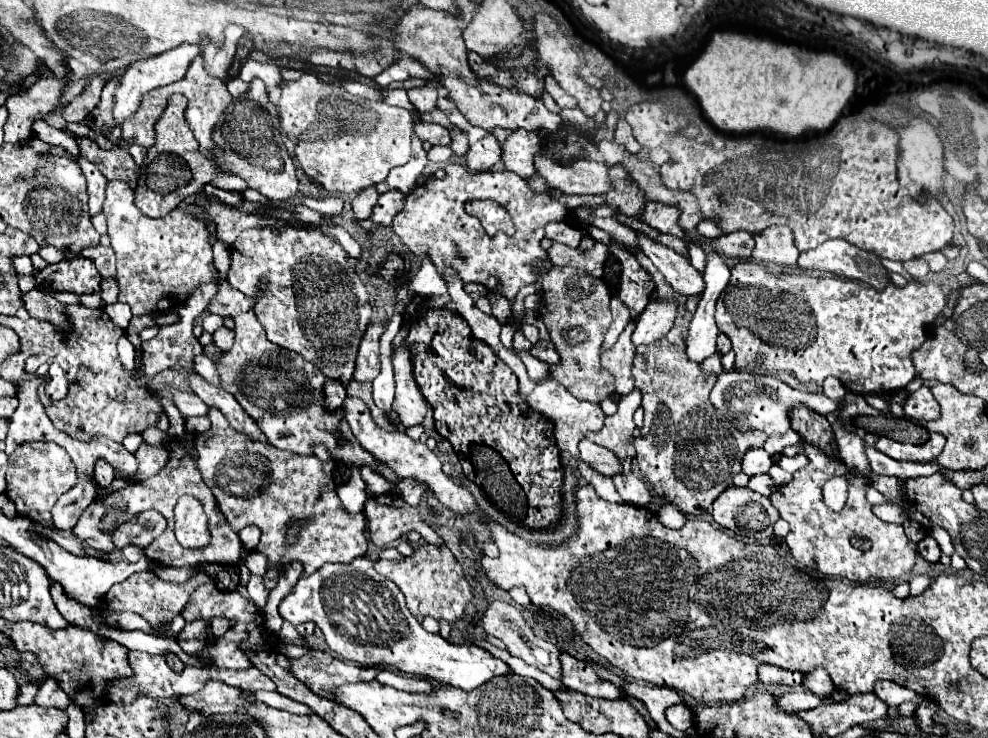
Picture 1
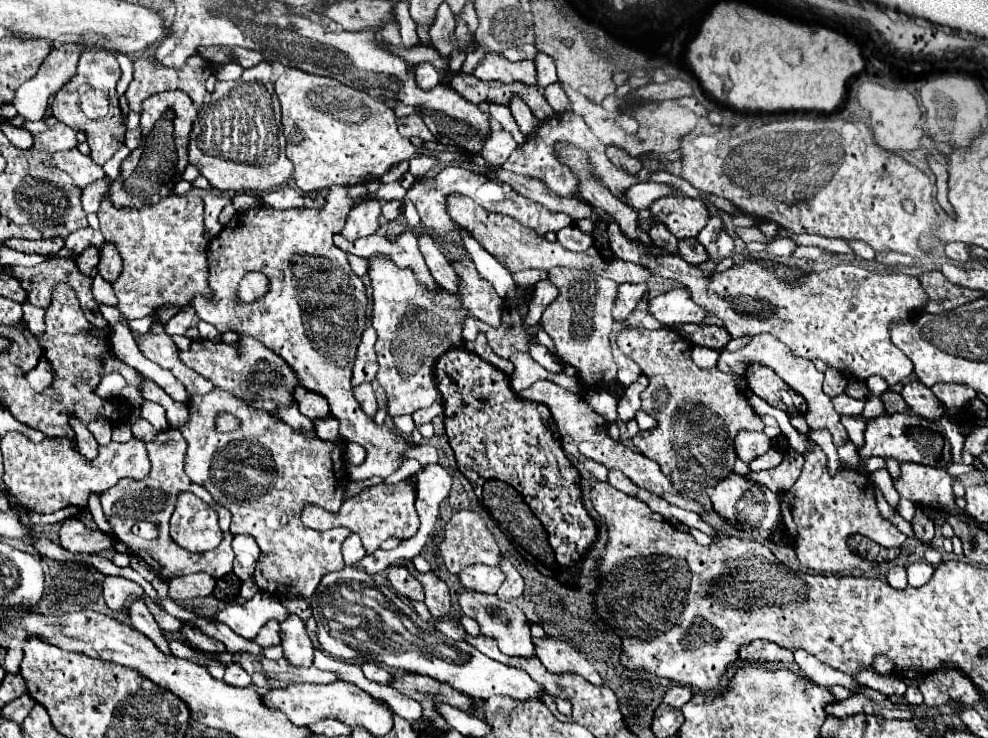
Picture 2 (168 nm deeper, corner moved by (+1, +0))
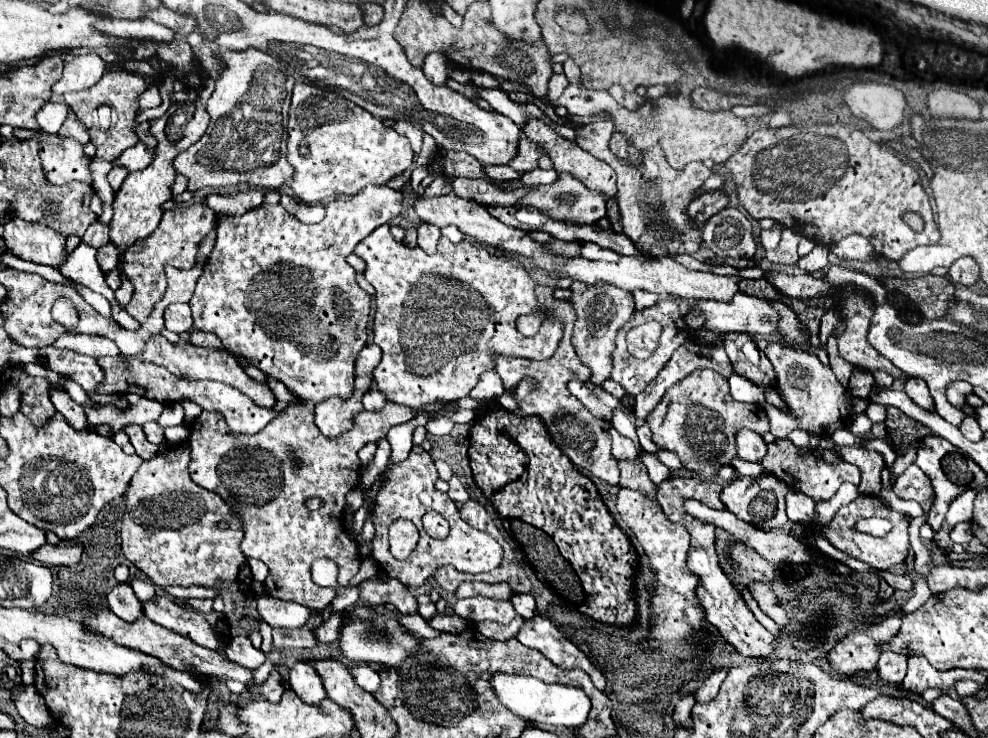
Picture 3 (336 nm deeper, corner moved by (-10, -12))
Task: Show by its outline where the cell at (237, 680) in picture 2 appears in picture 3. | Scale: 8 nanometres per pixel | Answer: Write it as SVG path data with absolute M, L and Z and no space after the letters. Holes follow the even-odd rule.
M274 670L272 674L270 674L270 678L268 678L268 682L264 682L264 684L260 684L260 686L252 686L252 692L254 694L258 694L258 696L264 696L266 700L272 700L272 702L276 702L276 700L280 700L280 696L282 696L282 684L280 684L280 674Z

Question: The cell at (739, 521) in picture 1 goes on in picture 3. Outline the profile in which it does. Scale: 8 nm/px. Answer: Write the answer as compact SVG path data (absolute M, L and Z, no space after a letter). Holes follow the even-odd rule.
M760 476L760 478L738 478L730 486L726 486L720 494L720 500L724 502L726 510L730 510L736 518L754 524L756 528L768 528L776 530L782 528L786 510L784 510L784 496L788 492L788 484L782 480L776 480L776 476Z

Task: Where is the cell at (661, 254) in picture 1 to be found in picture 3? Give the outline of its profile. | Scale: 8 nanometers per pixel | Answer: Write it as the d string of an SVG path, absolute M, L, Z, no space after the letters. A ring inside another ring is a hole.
M530 120L526 126L526 134L532 142L536 142L554 162L554 170L556 172L568 172L572 176L576 176L580 182L584 182L584 186L592 188L592 192L604 192L604 200L612 200L616 196L616 172L602 160L592 158L586 150L582 150L576 142L564 140L560 138L556 132L552 132L546 124L538 122L538 120Z

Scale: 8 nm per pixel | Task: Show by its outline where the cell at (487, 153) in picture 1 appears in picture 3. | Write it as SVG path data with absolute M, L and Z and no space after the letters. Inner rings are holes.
M522 138L520 144L518 144L518 152L516 156L512 158L512 164L508 164L510 168L518 170L518 172L528 172L528 170L534 170L536 168L536 162L538 158L544 154L544 150L534 144L532 140L528 138Z

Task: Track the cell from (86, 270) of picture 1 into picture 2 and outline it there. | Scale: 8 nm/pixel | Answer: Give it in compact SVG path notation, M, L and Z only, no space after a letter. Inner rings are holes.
M87 246L83 250L83 254L79 254L79 258L77 258L79 270L91 278L97 274L97 264L99 264L99 250L95 246Z

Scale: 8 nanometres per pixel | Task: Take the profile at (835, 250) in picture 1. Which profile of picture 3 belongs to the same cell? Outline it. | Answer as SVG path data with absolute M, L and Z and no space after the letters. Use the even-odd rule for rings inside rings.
M816 244L814 250L812 250L808 256L804 256L804 258L798 260L798 266L800 266L804 272L808 272L808 274L820 272L820 270L824 270L824 268L828 266L828 254L830 254L830 248L828 248L828 246Z

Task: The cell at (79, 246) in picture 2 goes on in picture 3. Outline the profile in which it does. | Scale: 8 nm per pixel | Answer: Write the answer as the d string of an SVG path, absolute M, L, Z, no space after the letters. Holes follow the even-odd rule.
M96 220L92 224L92 228L88 228L86 234L82 236L82 242L88 244L88 246L92 246L92 248L104 246L106 242L110 242L110 238L108 238L108 226L104 226L100 220Z

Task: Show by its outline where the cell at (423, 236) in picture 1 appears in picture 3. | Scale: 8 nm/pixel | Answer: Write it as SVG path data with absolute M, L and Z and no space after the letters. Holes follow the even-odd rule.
M560 174L558 182L550 186L540 186L538 190L524 196L516 206L536 208L546 216L550 216L552 220L564 220L564 224L596 224L600 218L606 216L606 202L602 194L588 190L580 180L576 180L570 174Z

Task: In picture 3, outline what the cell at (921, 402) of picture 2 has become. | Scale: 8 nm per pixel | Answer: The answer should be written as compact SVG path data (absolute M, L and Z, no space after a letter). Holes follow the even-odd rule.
M908 378L904 392L906 392L920 408L934 412L934 400L932 400L932 396L930 396L928 386L924 384L924 380L920 380L920 378Z

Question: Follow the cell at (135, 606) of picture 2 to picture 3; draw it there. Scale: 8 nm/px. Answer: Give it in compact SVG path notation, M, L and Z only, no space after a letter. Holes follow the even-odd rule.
M120 584L112 588L112 592L108 592L108 606L126 622L134 622L144 616L144 604L136 598L130 584Z

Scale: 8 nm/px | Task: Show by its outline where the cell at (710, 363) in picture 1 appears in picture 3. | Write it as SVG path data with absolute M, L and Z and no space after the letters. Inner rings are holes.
M768 344L764 354L776 366L776 378L780 382L782 398L786 402L792 402L788 404L790 410L800 418L800 426L770 426L770 432L776 438L786 438L794 428L802 428L818 436L830 436L834 430L848 424L848 396L830 366L824 366L818 356L810 352L784 348L780 344Z

